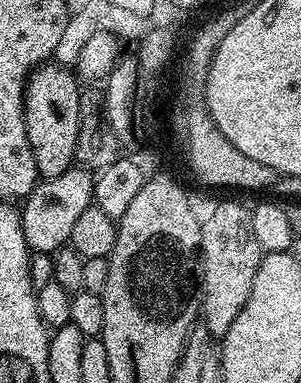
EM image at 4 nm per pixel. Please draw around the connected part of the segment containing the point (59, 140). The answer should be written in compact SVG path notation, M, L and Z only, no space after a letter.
M43 64L30 75L26 82L26 131L36 168L43 179L55 178L75 165L74 153L80 132L80 85L73 69Z

